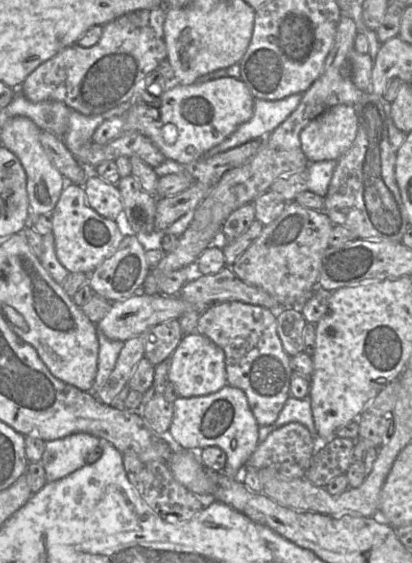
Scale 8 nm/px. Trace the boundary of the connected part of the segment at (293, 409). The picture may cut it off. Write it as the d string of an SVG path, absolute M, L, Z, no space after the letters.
M290 395L280 411L277 420L271 425L259 427L259 444L265 441L270 433L291 422L303 424L316 440L319 439L309 397L297 399Z

